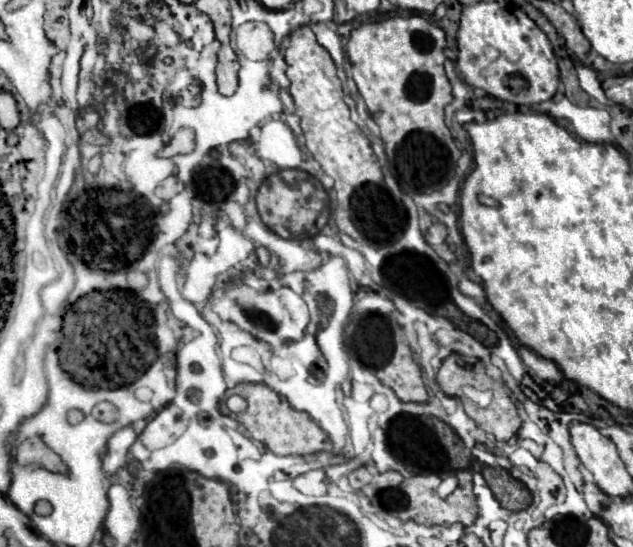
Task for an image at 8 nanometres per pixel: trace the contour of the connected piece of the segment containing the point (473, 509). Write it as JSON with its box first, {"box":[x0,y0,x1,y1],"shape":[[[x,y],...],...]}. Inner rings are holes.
{"box":[372,470,478,526],"shape":[[[460,470],[458,488],[448,498],[438,496],[436,478],[422,476],[422,474],[412,476],[412,478],[404,478],[400,472],[382,472],[382,474],[374,476],[372,488],[378,494],[378,500],[384,506],[384,510],[388,510],[392,516],[396,516],[400,520],[414,520],[424,526],[450,526],[454,522],[470,526],[478,518],[478,506],[476,506],[474,494],[472,494],[470,470]]]}

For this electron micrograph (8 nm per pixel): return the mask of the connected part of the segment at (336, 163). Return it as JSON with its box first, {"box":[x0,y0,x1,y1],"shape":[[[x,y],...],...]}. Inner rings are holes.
{"box":[284,26,382,196],"shape":[[[302,26],[290,34],[284,60],[288,64],[286,76],[290,78],[288,92],[300,118],[306,148],[318,160],[322,170],[334,180],[334,190],[348,196],[348,188],[356,188],[356,180],[376,180],[376,176],[382,176],[370,140],[362,134],[358,124],[352,122],[350,108],[342,100],[344,94],[336,76],[336,66],[330,54],[316,42],[310,26]]]}

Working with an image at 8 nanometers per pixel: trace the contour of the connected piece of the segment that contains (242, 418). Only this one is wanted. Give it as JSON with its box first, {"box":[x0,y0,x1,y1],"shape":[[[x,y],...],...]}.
{"box":[228,384,330,454],"shape":[[[238,384],[228,394],[238,394],[248,402],[248,408],[234,418],[248,430],[252,440],[262,442],[268,450],[274,454],[314,454],[320,450],[330,450],[328,436],[320,430],[320,426],[308,418],[304,412],[296,412],[290,408],[290,404],[278,396],[274,390],[270,390],[266,384]]]}

